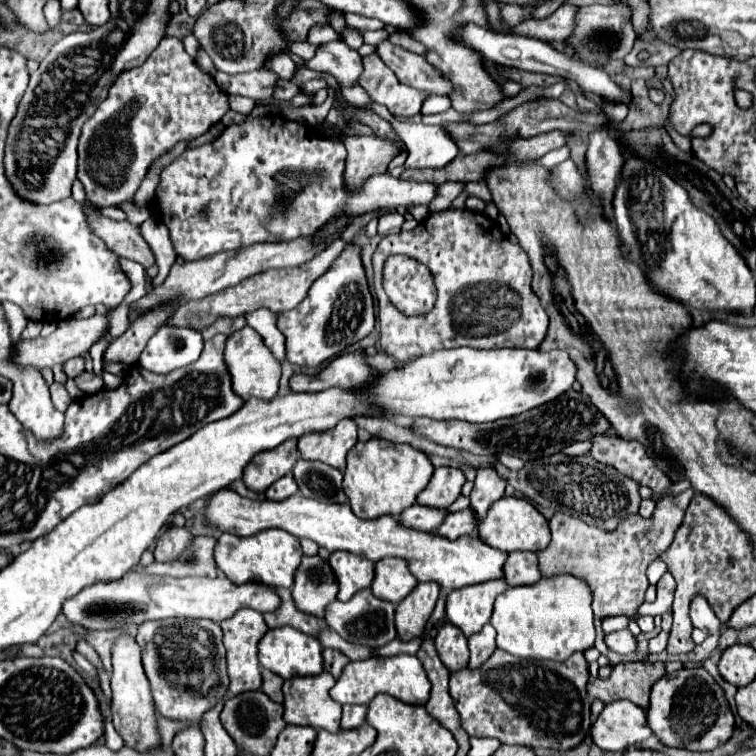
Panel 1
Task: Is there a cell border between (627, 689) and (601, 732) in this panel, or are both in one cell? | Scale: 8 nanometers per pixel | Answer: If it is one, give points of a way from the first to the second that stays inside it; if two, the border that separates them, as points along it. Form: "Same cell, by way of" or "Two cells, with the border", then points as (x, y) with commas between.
Two cells, with the border (604, 705), (627, 699), (646, 710)

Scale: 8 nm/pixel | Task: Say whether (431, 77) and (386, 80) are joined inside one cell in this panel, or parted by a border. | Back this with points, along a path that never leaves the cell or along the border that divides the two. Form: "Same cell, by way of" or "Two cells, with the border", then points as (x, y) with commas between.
Two cells, with the border (377, 54), (394, 71), (396, 77), (402, 83), (427, 93), (427, 96)

